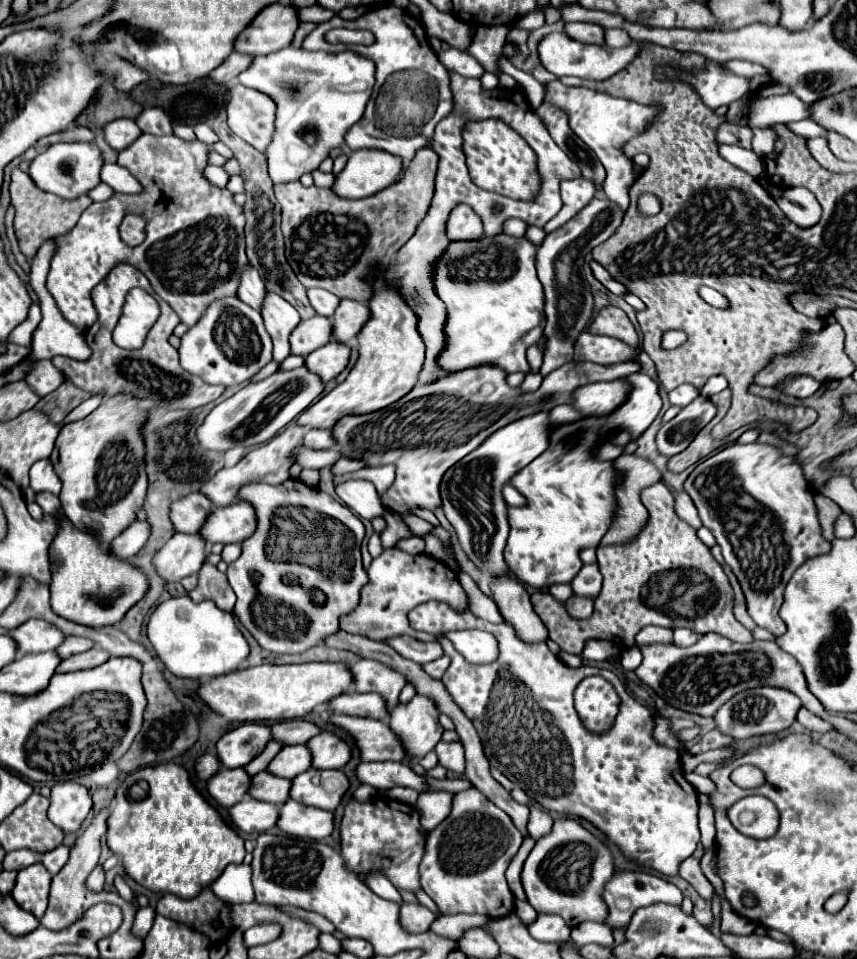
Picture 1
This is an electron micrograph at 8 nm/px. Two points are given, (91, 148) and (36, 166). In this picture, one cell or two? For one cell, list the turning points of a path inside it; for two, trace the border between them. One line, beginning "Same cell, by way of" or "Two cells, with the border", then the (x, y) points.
Same cell, by way of (64, 152)

